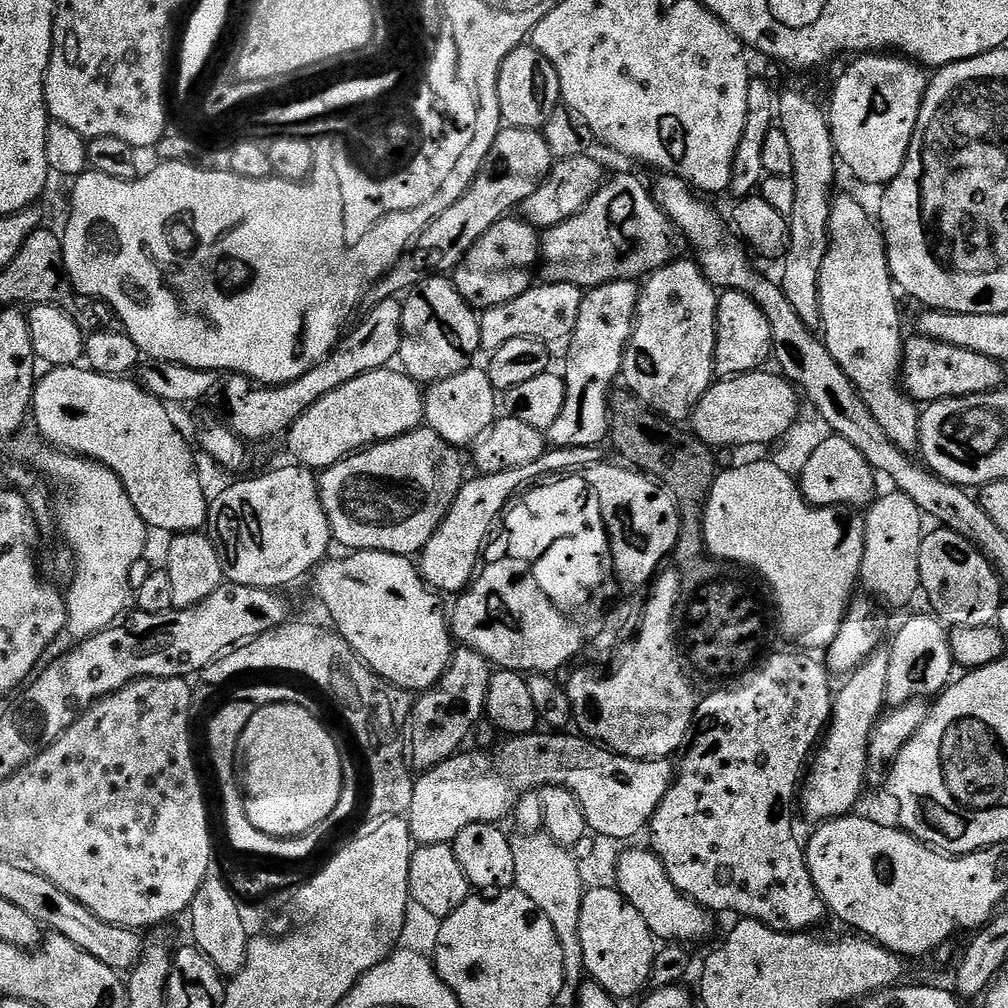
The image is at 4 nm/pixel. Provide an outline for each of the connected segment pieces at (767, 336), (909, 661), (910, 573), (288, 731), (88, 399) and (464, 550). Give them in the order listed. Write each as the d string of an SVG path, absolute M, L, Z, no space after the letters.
M721 291L716 315L716 349L714 350L715 375L720 378L741 376L763 369L773 355L772 331L766 314L744 292Z
M935 615L916 616L908 620L890 640L890 666L886 674L886 701L889 705L909 704L911 700L935 698L953 683L950 632Z
M888 490L885 496L877 495L867 509L860 580L881 605L904 608L915 598L916 592L918 596L921 591L918 558L926 535L924 524L926 520L919 506L906 498L906 494L895 490Z
M265 704L257 707L254 718L250 718L250 726L246 726L242 741L242 756L243 759L244 756L248 759L248 788L246 784L248 797L245 799L244 809L250 818L250 822L254 826L258 826L258 830L262 830L262 834L270 834L283 840L291 840L298 836L304 836L312 828L321 827L334 810L334 806L338 806L338 798L342 794L342 786L344 785L346 765L340 761L340 748L336 745L335 738L311 716L312 714L309 709L303 708L300 704Z
M73 366L70 368L52 368L51 370L48 370L48 373L41 375L39 379L37 379L36 382L36 393L34 394L34 398L32 399L32 410L31 415L34 417L34 424L36 420L36 428L38 431L41 432L42 435L45 436L47 443L51 445L51 447L62 451L62 452L70 452L73 456L84 456L87 460L96 460L100 464L105 464L106 467L113 472L114 474L118 474L118 478L122 482L122 486L126 486L126 494L130 494L130 502L134 502L134 510L138 510L138 514L140 517L144 519L145 522L147 522L149 529L155 530L156 528L160 532L168 532L167 534L179 534L182 532L198 532L201 531L207 525L208 522L208 510L210 507L210 496L207 496L206 493L204 493L204 484L202 481L200 481L200 468L198 465L196 465L196 456L197 453L194 451L192 453L192 448L190 445L188 445L188 440L186 437L183 436L182 433L179 432L178 429L176 429L176 424L174 421L172 421L172 416L170 413L169 405L165 404L164 401L160 400L157 396L152 396L145 388L140 387L139 383L135 379L132 378L121 378L119 376L103 376L102 374L98 374L97 372L93 372L89 370L87 367L84 366Z
M552 448L545 452L542 458L538 458L538 462L530 462L530 466L518 466L485 476L476 474L473 475L473 480L472 477L465 479L446 518L438 526L438 530L434 530L430 542L426 542L426 546L418 553L420 575L428 583L428 587L440 594L463 592L477 575L490 533L497 527L498 521L504 516L514 497L526 484L525 480L556 469L587 468L597 462L596 454L596 448Z

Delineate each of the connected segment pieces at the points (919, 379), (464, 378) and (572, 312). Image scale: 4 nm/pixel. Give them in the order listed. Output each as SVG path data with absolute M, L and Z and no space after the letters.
M912 334L904 341L904 358L902 361L902 387L913 400L919 402L921 405L927 406L932 403L933 400L949 400L952 396L977 396L979 392L990 392L993 388L1001 387L1005 383L1004 372L999 360L991 360L986 358L982 354L974 354L974 350L962 350L958 346L946 346L946 342L934 342L930 338L921 336L919 334Z
M473 366L431 385L424 392L424 418L427 427L439 434L447 444L464 450L475 445L498 419L498 389L492 385L483 367Z
M537 283L526 289L518 298L483 309L479 313L481 349L491 354L506 346L506 342L514 342L514 338L545 342L567 341L576 328L578 310L583 301L584 292L576 284Z

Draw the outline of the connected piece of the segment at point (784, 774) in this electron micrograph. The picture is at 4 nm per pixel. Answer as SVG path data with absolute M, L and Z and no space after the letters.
M800 650L788 651L792 652L774 653L764 665L761 663L747 677L749 680L745 684L740 684L737 688L724 688L721 692L712 692L705 700L703 697L697 703L696 715L692 717L692 730L688 734L682 755L679 757L680 764L678 760L678 767L674 772L675 779L673 779L666 798L657 806L656 813L652 816L650 848L662 862L662 866L666 866L666 874L670 874L670 882L674 882L674 886L678 886L678 890L682 894L686 894L695 904L700 905L709 913L737 912L737 917L757 920L779 932L807 933L823 916L826 916L826 909L824 899L818 894L808 869L805 845L796 837L796 828L792 825L792 803L795 800L797 803L798 789L801 787L802 777L806 772L806 765L831 721L834 684L832 688L831 678L833 679L833 677L823 659L815 660L812 657L815 655L805 654Z

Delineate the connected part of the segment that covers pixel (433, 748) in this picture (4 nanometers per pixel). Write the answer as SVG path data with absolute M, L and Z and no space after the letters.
M463 646L453 651L452 663L445 670L444 677L412 705L410 764L413 769L437 768L443 760L449 760L465 747L464 739L485 715L486 694L492 674L493 669L482 654Z

